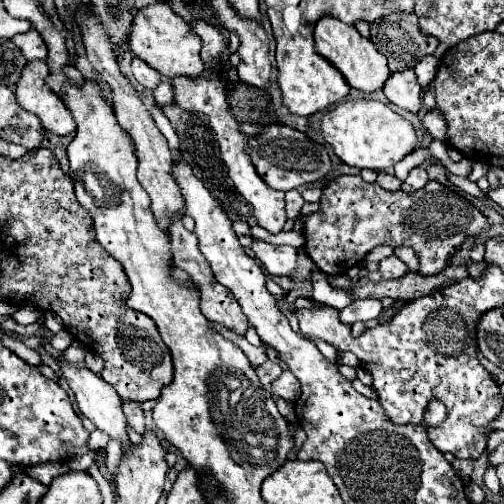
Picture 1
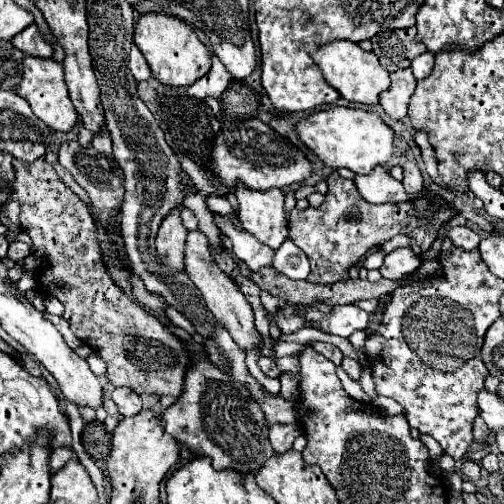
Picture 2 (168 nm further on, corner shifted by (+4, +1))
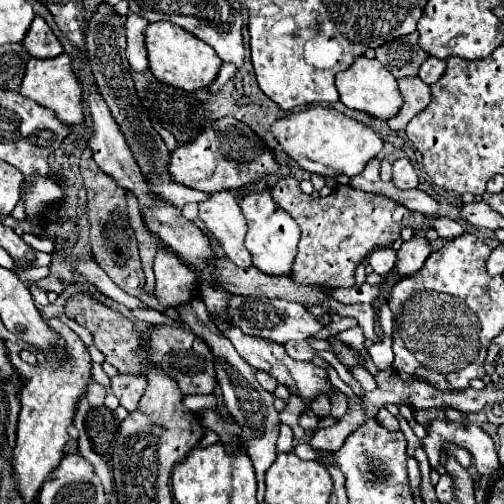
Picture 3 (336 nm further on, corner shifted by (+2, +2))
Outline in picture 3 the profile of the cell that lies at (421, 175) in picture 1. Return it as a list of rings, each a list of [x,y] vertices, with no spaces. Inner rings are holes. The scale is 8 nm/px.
[[[410,159],[394,161],[394,185],[396,187],[418,187],[418,175],[410,163]]]

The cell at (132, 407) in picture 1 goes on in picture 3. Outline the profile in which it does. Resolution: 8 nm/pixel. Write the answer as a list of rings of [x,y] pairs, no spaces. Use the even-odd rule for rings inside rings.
[[[126,375],[112,377],[112,393],[118,397],[120,405],[128,413],[138,409],[138,401],[144,391],[146,391],[146,377],[126,377]]]

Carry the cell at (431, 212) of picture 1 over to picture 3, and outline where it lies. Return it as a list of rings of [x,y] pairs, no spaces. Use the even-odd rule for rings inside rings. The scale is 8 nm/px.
[[[282,177],[272,187],[274,201],[300,225],[302,237],[298,243],[298,255],[294,259],[292,277],[300,285],[328,285],[328,287],[352,287],[354,271],[362,259],[378,247],[392,245],[404,227],[420,231],[426,227],[426,215],[406,209],[404,205],[362,193],[350,185],[336,185],[328,197],[310,199],[300,191],[294,177]]]

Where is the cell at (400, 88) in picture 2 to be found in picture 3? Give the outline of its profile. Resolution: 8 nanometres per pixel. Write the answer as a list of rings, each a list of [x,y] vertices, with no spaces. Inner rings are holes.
[[[400,77],[398,79],[398,89],[404,99],[400,111],[388,119],[390,129],[402,131],[408,121],[430,103],[430,87],[420,81],[420,77]]]

